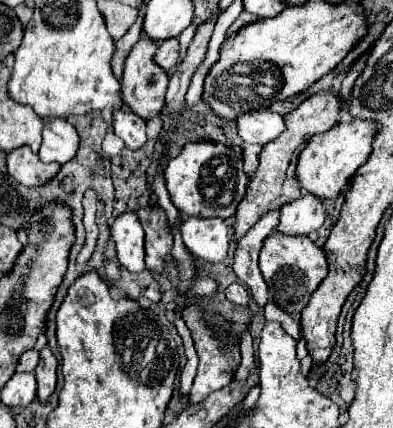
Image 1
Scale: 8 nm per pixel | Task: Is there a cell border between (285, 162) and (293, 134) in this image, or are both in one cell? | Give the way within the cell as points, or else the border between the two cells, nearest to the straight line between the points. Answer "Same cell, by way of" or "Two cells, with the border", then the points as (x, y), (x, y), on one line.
Same cell, by way of (289, 148)

